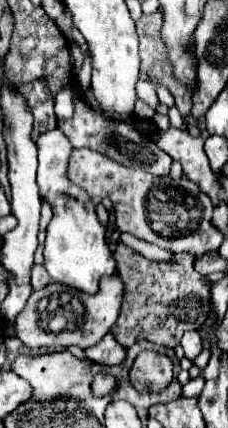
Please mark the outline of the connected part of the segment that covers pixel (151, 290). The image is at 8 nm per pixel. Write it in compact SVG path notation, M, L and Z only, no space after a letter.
M118 244L114 260L126 284L126 298L120 318L110 332L124 348L130 348L138 340L176 348L186 330L198 330L206 322L210 312L210 282L194 270L194 258L190 254L180 254L174 264L168 264L148 260L126 244Z

